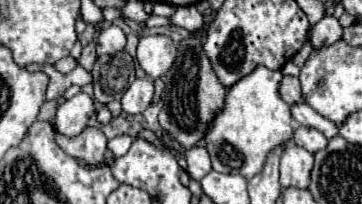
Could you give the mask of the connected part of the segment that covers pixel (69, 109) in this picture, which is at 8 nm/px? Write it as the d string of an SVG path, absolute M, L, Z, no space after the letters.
M79 93L59 105L53 123L55 131L65 137L77 137L87 127L91 115L95 115L93 99L87 93Z

